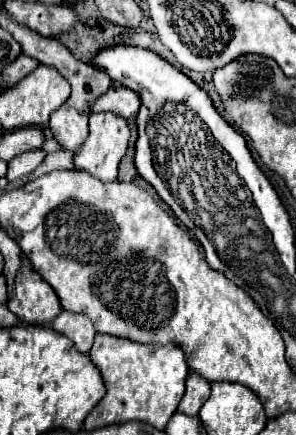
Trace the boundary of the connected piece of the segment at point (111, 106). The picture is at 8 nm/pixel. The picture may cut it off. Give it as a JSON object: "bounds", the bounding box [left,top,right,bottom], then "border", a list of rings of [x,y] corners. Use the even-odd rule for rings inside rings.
{"bounds":[90,89,140,119],"border":[[[108,89],[104,95],[100,95],[92,105],[90,113],[100,113],[100,111],[110,111],[110,113],[120,113],[124,119],[134,119],[140,109],[140,99],[136,93],[130,89]]]}

